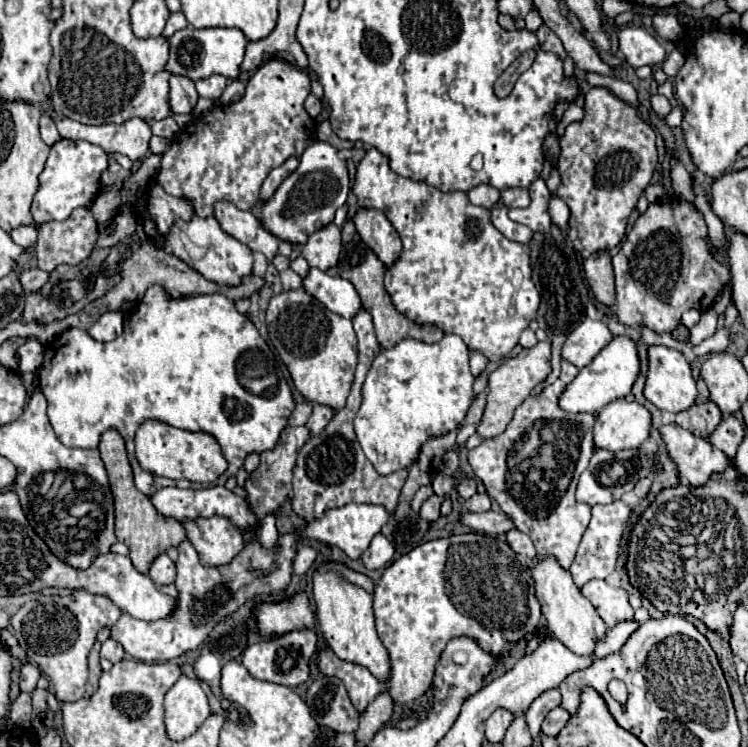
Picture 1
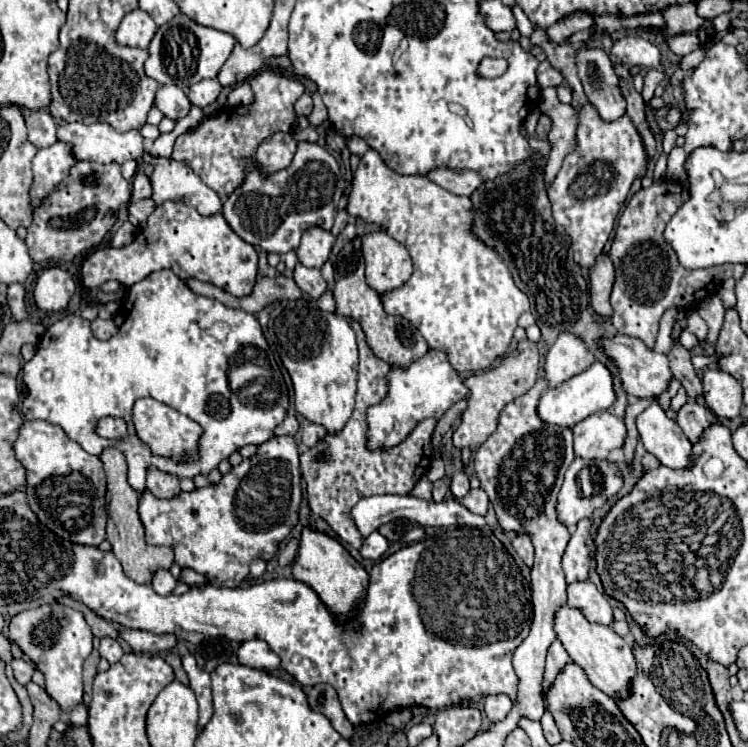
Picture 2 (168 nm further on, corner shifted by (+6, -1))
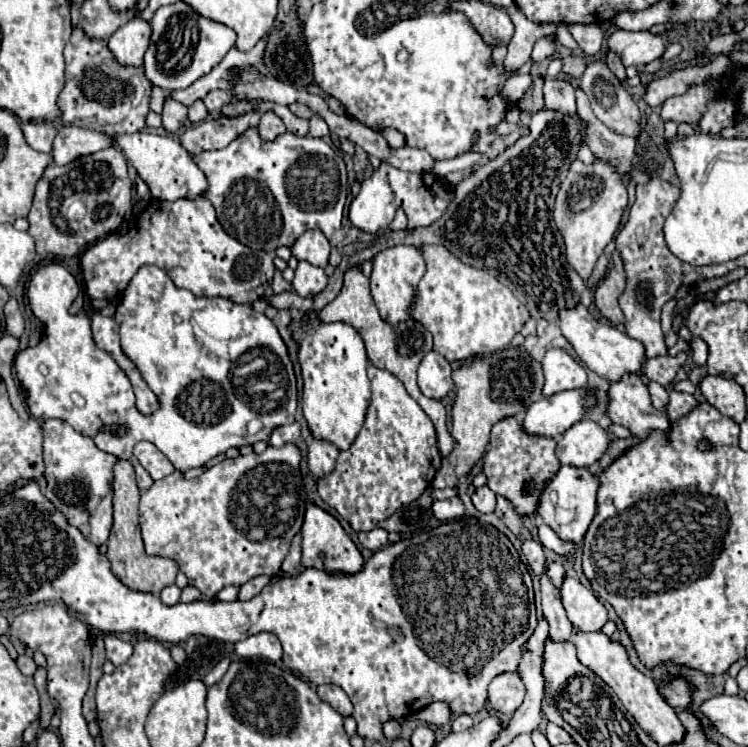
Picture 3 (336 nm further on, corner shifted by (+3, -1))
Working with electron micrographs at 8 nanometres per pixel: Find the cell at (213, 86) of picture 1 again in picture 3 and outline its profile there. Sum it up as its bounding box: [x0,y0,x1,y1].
[204,91,234,111]

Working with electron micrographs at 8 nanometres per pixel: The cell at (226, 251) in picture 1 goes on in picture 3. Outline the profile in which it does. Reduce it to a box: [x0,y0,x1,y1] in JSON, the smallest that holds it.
[80,197,276,305]

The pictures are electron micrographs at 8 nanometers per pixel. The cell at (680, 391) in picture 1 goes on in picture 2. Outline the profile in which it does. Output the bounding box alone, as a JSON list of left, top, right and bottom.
[599,335,673,399]

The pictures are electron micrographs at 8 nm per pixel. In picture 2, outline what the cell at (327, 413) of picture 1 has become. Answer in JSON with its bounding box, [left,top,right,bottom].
[301,423,327,447]

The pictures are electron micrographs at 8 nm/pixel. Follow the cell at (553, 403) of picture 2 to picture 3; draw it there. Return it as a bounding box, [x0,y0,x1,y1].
[522,389,594,439]

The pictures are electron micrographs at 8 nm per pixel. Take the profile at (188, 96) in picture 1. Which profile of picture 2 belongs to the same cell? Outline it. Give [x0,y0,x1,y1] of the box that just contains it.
[155,85,191,121]

